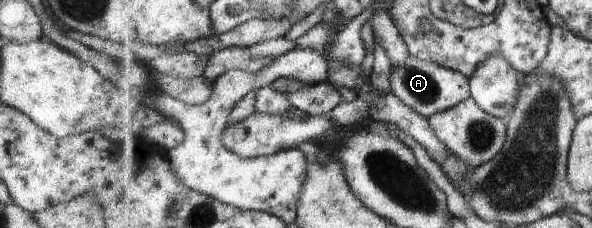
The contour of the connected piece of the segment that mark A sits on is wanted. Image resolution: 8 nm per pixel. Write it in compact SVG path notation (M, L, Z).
M412 54L409 55L405 64L393 66L391 91L400 98L400 101L427 118L431 118L438 112L460 106L472 94L469 79L463 73L439 63L418 59Z

